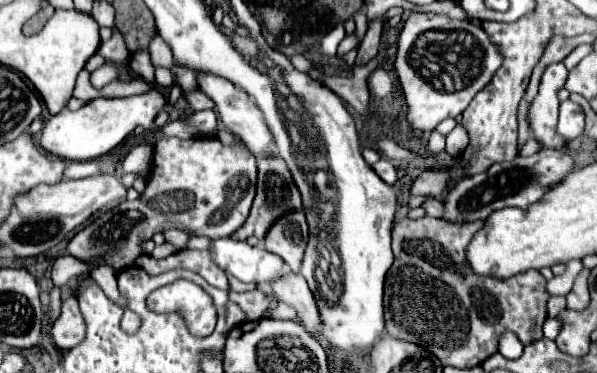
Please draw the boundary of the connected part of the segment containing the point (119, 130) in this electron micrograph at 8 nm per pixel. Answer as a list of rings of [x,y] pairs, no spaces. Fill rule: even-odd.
[[[151,90],[147,94],[129,96],[129,98],[95,98],[76,111],[61,110],[51,116],[41,132],[41,148],[63,158],[63,160],[95,160],[111,152],[131,134],[137,126],[145,130],[151,128],[157,112],[165,106],[161,92]]]

